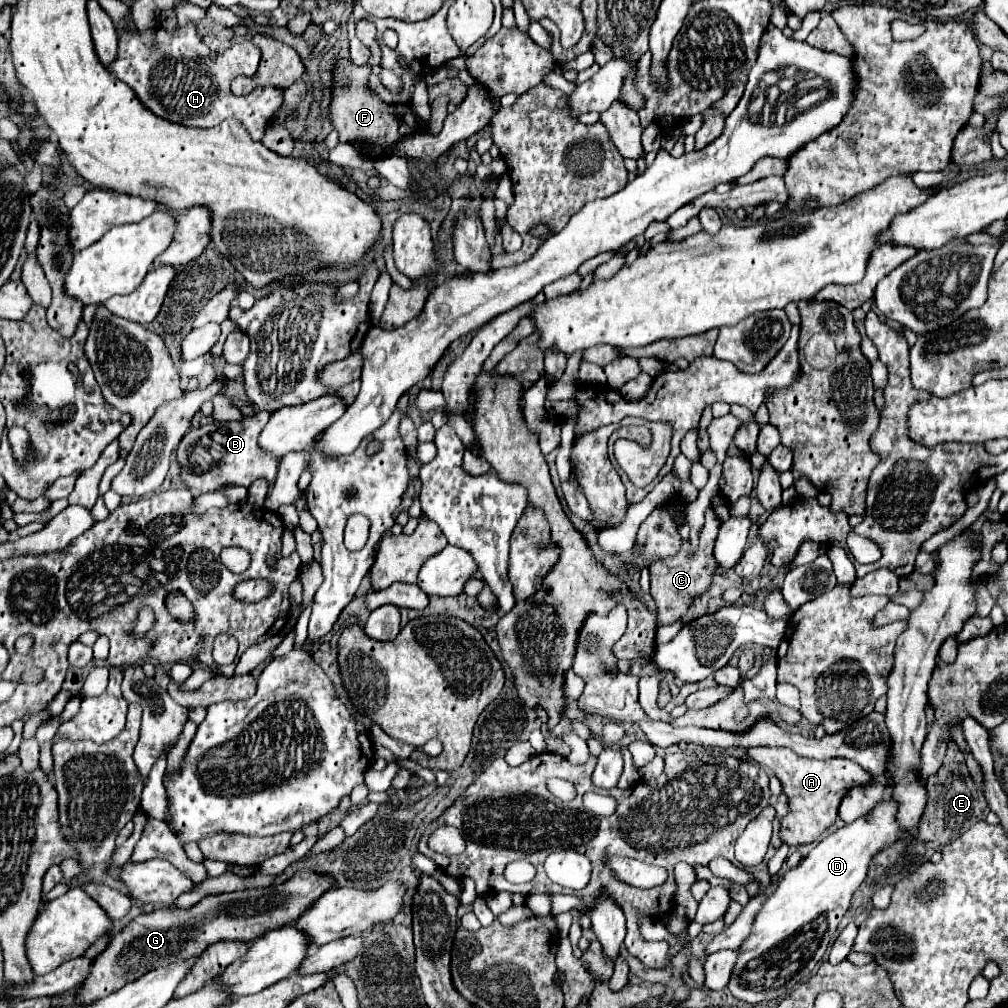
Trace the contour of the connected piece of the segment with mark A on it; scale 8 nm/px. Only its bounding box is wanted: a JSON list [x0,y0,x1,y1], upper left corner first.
[752,748,874,846]

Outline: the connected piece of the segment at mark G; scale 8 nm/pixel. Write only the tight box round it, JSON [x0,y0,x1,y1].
[76,870,332,1004]

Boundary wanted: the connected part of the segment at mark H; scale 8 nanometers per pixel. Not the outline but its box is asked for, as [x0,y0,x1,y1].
[108,22,282,140]

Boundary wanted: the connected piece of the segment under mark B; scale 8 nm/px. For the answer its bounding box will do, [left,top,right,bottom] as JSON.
[176,412,278,492]

